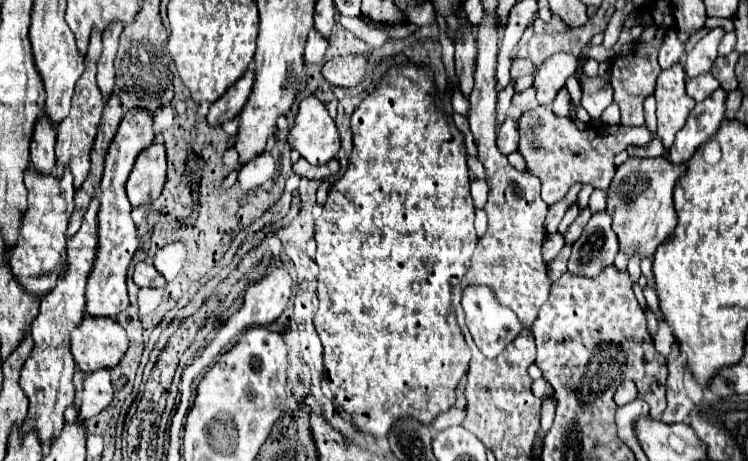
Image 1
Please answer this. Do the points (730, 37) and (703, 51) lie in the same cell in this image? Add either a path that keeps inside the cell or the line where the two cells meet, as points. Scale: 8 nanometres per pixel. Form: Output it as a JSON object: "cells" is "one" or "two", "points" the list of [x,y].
{"cells":"two","points":[[719,55],[718,48],[725,33]]}

